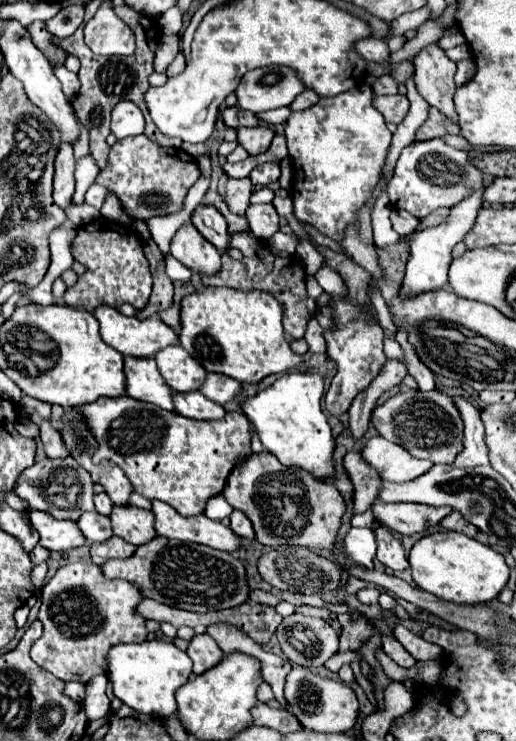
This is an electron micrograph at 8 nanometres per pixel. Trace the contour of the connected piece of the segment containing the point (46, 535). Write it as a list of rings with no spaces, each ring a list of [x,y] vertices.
[[[30,511],[32,527],[40,533],[40,545],[48,551],[68,551],[86,545],[86,537],[74,521],[58,521],[44,511]]]

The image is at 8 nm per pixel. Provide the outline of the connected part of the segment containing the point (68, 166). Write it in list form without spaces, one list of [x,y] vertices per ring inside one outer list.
[[[62,143],[58,147],[58,155],[54,159],[54,203],[58,203],[62,209],[72,201],[74,195],[74,153],[72,147]]]

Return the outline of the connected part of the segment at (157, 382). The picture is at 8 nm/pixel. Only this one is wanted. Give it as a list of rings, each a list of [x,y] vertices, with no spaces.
[[[126,359],[124,373],[128,397],[154,403],[166,411],[174,411],[172,389],[162,379],[154,359]]]

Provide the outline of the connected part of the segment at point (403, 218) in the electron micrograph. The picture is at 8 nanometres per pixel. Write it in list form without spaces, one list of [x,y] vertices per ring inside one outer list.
[[[392,209],[390,213],[390,221],[392,221],[392,229],[402,237],[402,235],[410,235],[416,227],[418,227],[418,219],[406,211],[400,209]]]

